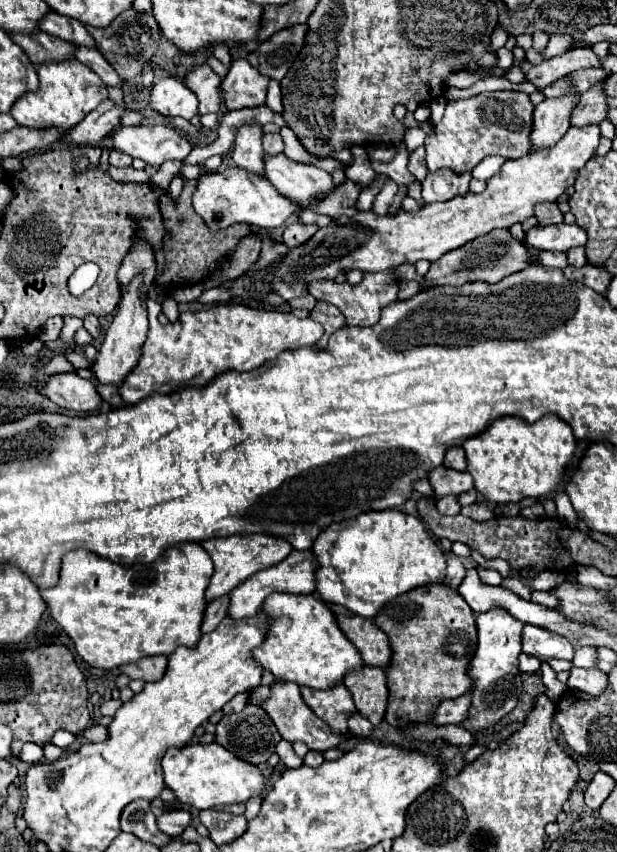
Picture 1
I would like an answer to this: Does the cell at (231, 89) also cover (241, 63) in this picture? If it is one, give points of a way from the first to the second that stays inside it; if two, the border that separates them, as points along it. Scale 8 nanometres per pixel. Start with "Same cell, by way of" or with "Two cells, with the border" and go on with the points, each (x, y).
Same cell, by way of (228, 85)

